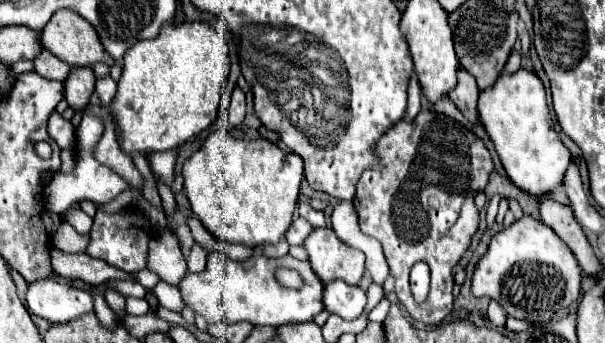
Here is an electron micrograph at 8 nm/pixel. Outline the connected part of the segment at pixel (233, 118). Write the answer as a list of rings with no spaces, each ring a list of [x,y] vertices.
[[[240,87],[234,89],[232,93],[232,101],[230,101],[230,109],[228,109],[228,123],[234,127],[234,125],[240,125],[244,121],[244,115],[246,115],[246,99],[244,99],[244,93]]]

